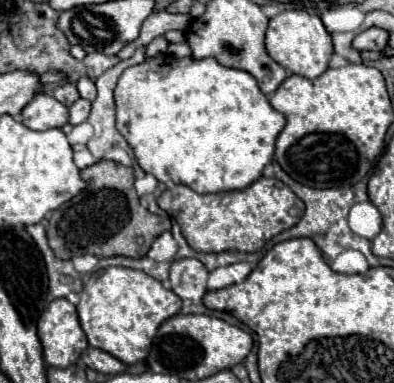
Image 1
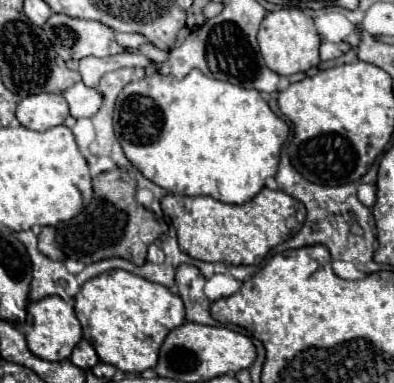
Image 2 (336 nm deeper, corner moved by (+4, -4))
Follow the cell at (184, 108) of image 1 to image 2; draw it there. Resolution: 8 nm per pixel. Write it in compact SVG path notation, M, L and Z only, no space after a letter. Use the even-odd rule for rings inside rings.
M192 69L184 79L154 73L128 83L116 101L114 131L128 161L168 193L208 195L222 203L246 203L264 187L268 177L276 175L280 149L288 139L290 127L272 113L258 91L218 81Z

